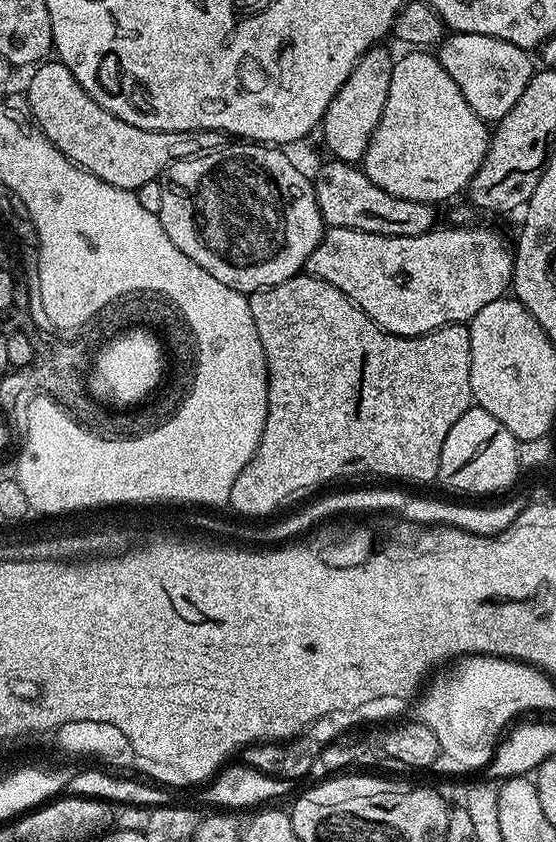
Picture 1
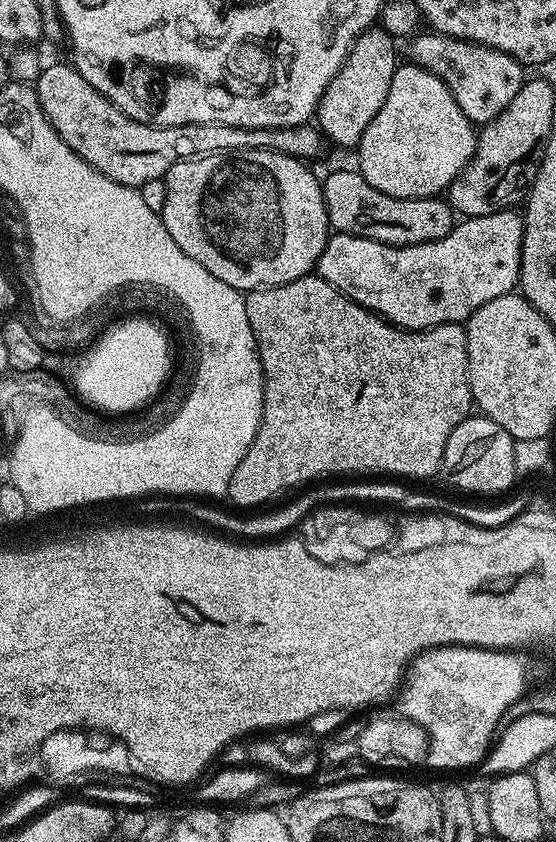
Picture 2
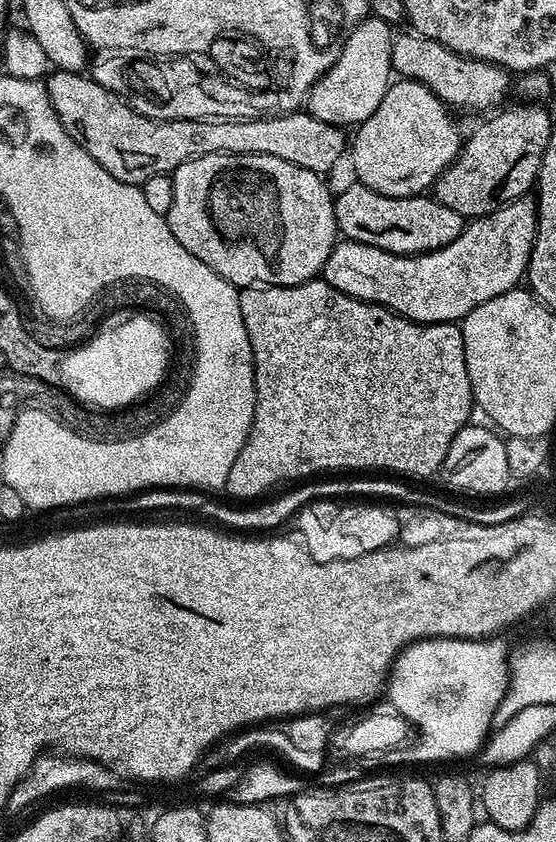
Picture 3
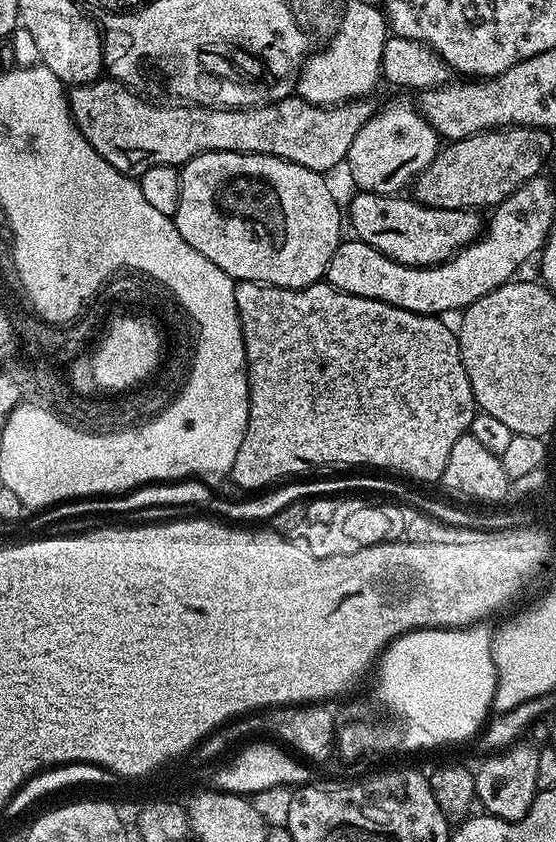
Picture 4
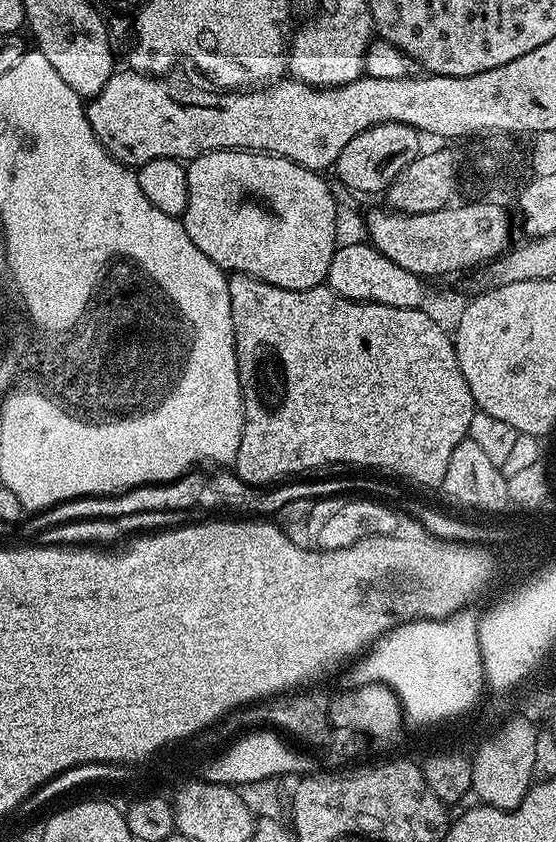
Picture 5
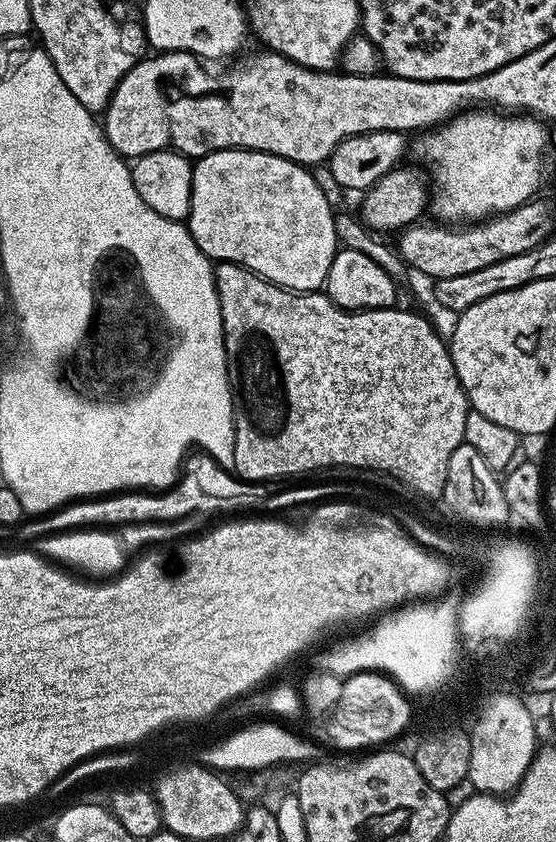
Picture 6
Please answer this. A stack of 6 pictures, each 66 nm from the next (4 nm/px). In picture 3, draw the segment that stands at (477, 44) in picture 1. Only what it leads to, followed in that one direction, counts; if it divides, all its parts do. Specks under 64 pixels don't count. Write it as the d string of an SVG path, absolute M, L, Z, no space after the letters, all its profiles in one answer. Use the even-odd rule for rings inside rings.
M415 30L407 31L392 38L392 70L397 77L422 82L422 86L429 88L440 100L454 108L487 113L499 109L505 103L504 95L508 92L510 79L507 68L499 68L496 64L473 56L463 56L442 46L442 42L434 42L434 38L426 38Z

